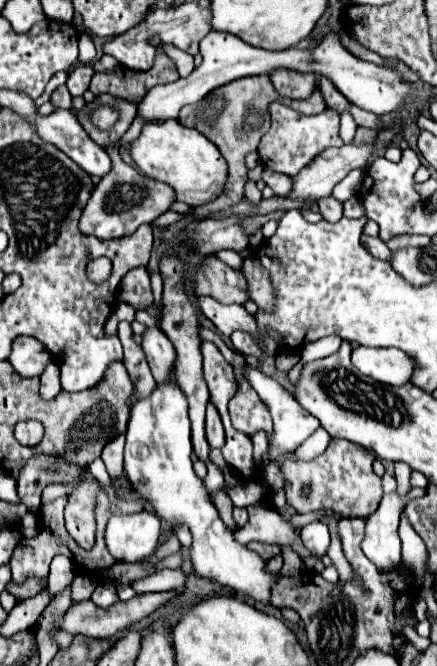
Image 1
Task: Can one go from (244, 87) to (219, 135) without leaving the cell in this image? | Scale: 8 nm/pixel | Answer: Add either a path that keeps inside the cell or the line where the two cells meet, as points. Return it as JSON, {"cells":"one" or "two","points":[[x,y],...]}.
{"cells":"one","points":[[229,109]]}

